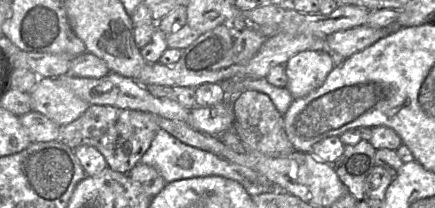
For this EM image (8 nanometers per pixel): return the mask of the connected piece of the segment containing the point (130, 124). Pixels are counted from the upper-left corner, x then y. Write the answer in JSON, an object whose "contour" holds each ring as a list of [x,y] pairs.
{"contour":[[[91,105],[79,118],[61,127],[60,140],[70,148],[81,145],[95,147],[114,171],[128,173],[149,149],[159,125],[157,115],[106,105]]]}

